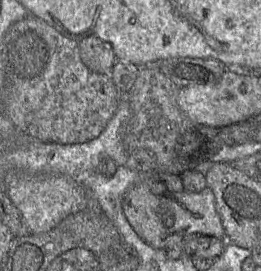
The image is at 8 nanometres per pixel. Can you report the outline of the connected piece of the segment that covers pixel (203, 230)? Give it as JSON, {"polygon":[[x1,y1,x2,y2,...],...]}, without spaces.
{"polygon":[[144,175,122,199,122,208,129,224,149,245,165,249,189,236,213,236,225,239,225,230,216,210,215,197,208,187,201,192,170,191,155,175]]}

